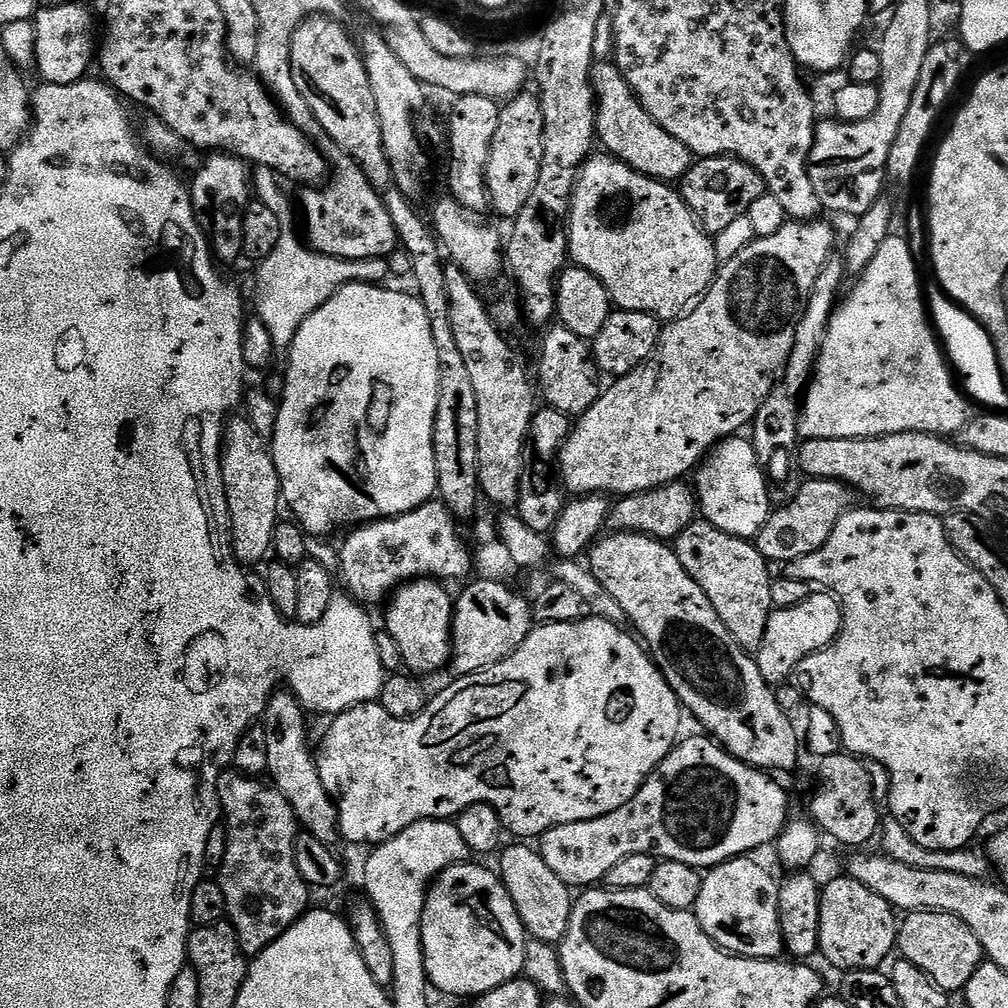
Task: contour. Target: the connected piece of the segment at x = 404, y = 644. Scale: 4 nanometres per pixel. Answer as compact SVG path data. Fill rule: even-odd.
M420 578L415 582L405 582L391 593L387 601L388 624L386 631L398 642L398 650L404 655L404 668L420 678L428 678L431 672L440 672L449 667L452 659L452 614L454 611L453 593L448 593L443 583L432 578Z

